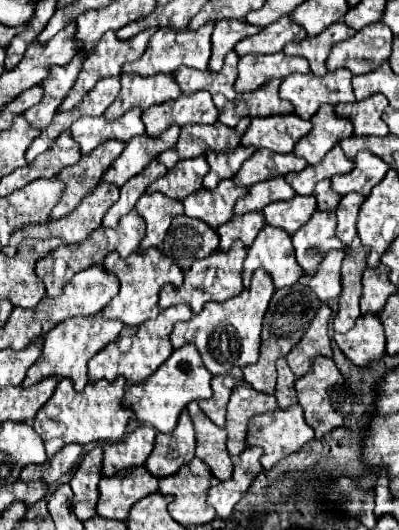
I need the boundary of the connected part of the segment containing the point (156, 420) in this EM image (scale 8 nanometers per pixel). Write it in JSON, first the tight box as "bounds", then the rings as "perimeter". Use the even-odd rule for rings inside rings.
{"bounds":[123,345,213,433],"perimeter":[[[183,345],[175,349],[171,357],[151,377],[147,377],[147,381],[141,381],[139,385],[129,385],[123,397],[123,405],[131,407],[141,423],[153,425],[161,433],[171,433],[177,425],[179,413],[187,403],[211,397],[213,391],[209,381],[211,381],[211,373],[203,369],[199,351],[193,345]]]}

